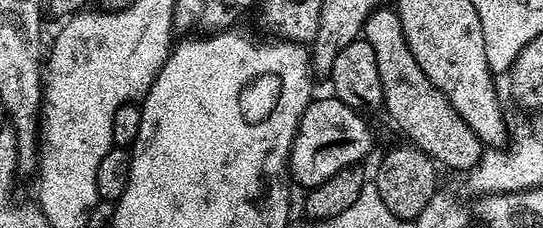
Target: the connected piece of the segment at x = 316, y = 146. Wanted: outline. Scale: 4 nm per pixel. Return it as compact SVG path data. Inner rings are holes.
M336 97L329 99L314 98L297 126L293 138L293 148L289 154L289 173L294 184L304 189L323 185L335 173L348 167L356 167L369 155L373 147L373 135L365 124L362 112L347 106Z

